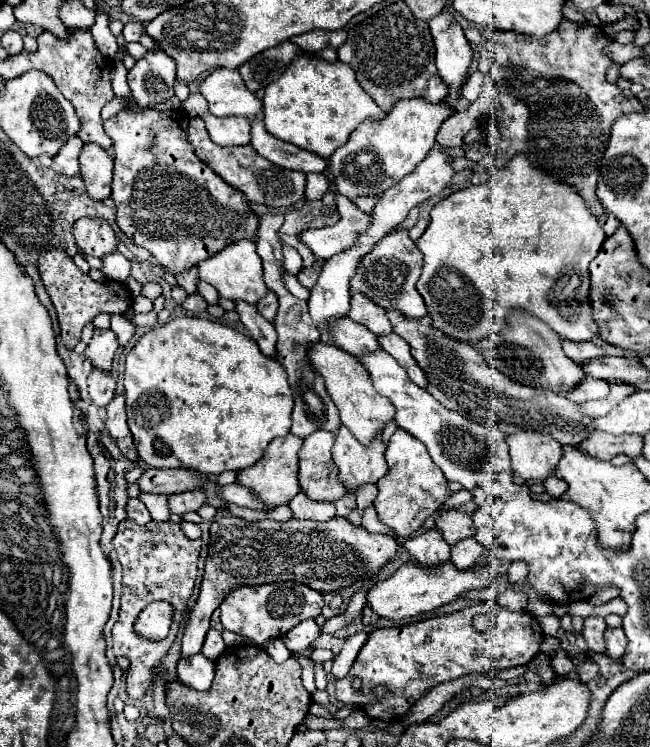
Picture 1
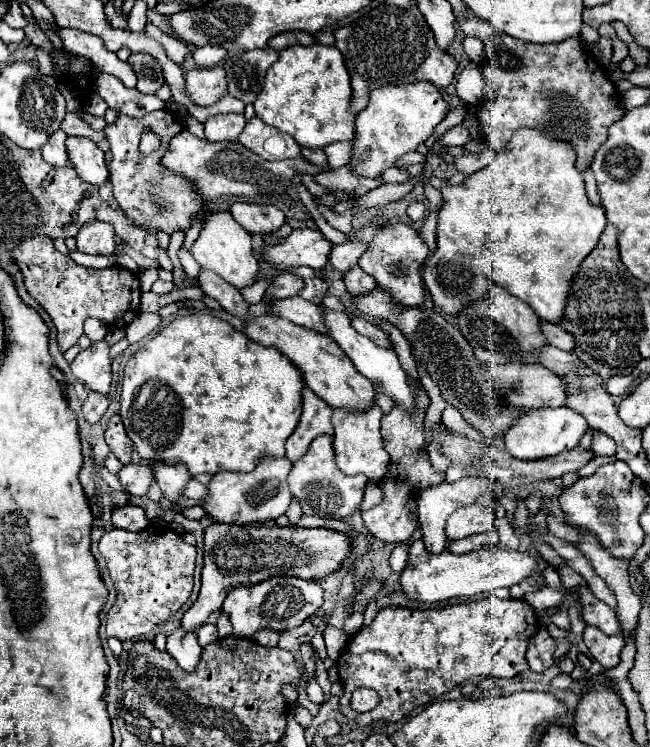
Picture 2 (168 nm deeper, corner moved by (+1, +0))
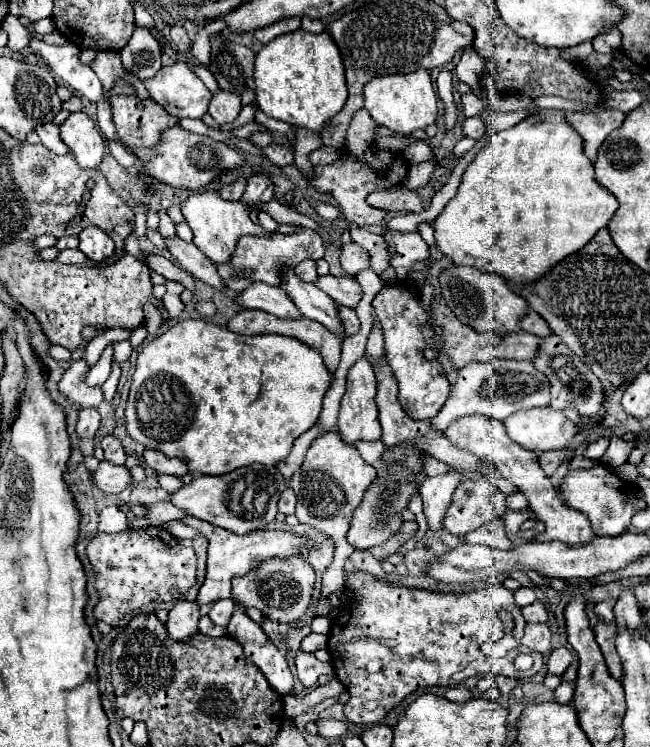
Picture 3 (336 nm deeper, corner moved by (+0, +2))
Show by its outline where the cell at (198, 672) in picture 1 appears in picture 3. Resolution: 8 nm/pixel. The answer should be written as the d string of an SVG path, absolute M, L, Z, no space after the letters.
M178 600L168 614L168 622L166 622L168 634L174 640L186 642L188 638L192 638L192 634L196 634L198 618L200 618L200 606L196 602Z

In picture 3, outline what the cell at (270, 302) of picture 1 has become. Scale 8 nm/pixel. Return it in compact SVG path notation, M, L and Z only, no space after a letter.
M302 260L298 266L296 266L296 274L304 280L304 282L314 282L318 278L316 274L316 262L312 260Z

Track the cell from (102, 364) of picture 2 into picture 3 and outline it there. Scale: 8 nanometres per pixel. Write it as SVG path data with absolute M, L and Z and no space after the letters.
M76 360L76 362L70 364L70 368L64 372L62 380L58 382L60 394L70 398L80 408L96 408L102 402L100 386L96 386L96 388L86 386L88 370L90 368L84 360Z

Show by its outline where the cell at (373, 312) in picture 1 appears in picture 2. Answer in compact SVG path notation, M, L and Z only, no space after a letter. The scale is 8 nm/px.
M355 266L345 278L343 278L349 294L355 298L355 296L363 296L363 294L369 294L377 288L375 280L371 280L371 276L367 276L359 266Z

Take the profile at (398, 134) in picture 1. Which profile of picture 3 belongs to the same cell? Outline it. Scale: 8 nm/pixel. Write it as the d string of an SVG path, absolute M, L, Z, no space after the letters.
M416 70L410 74L394 74L394 76L378 76L368 86L364 86L364 108L372 114L372 118L398 132L410 134L414 130L424 130L434 124L438 112L438 96L432 88L432 80L428 70Z

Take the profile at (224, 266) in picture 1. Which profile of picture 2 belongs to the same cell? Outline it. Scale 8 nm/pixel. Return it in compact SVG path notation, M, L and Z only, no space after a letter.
M215 212L213 216L207 218L197 242L191 248L191 254L201 268L219 274L225 282L229 282L237 290L257 282L255 278L259 272L259 262L255 260L255 254L253 254L251 236L233 220L229 212Z

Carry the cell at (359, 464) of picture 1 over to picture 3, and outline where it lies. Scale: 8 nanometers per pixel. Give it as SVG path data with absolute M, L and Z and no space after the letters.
M358 358L350 370L348 370L348 384L344 398L340 402L340 416L338 416L338 434L346 444L354 444L356 440L378 440L382 430L378 422L378 410L376 410L376 376L366 358Z

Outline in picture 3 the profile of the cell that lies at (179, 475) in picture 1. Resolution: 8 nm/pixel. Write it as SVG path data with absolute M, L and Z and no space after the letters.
M100 462L100 466L92 472L92 482L96 484L98 490L106 494L120 494L128 484L132 476L126 466L112 466L110 462Z

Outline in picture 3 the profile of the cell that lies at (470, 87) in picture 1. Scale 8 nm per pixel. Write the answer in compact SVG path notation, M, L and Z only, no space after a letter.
M464 48L462 50L462 58L456 66L456 74L460 78L460 82L466 82L468 86L475 86L480 83L480 76L482 76L485 60L472 48Z

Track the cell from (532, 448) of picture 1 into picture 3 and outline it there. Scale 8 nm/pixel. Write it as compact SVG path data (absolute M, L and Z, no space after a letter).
M550 406L516 412L504 420L504 426L514 442L536 452L566 448L576 430L574 422Z

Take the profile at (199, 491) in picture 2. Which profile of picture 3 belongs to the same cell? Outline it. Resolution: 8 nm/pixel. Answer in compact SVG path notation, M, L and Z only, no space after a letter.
M158 474L158 484L160 484L160 488L164 488L166 492L172 492L172 490L178 490L178 486L180 486L182 482L180 482L180 478L166 476L166 474Z

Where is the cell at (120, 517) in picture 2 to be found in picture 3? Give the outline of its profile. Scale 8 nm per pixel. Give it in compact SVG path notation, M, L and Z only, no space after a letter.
M106 506L100 510L100 520L98 520L100 532L120 532L126 528L128 528L128 520L118 506Z

